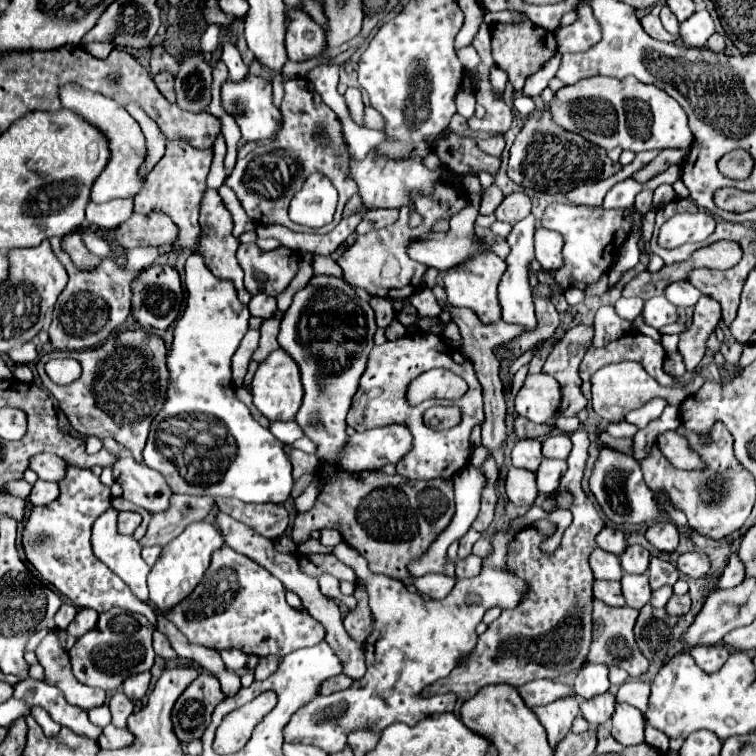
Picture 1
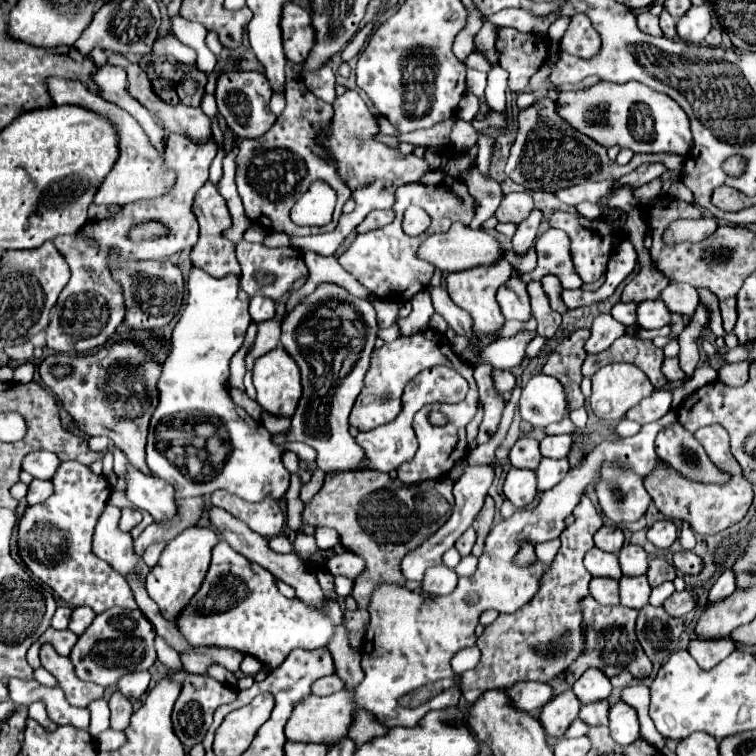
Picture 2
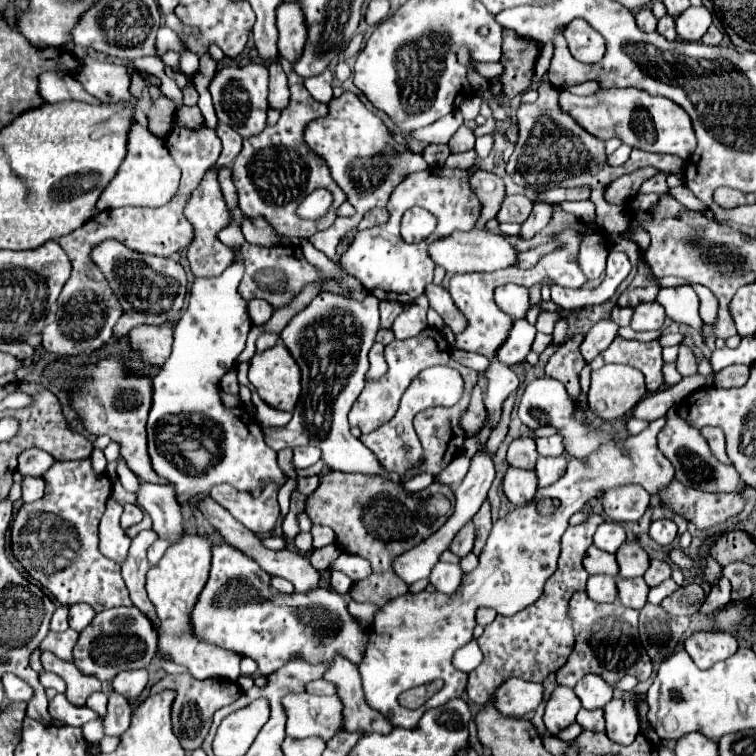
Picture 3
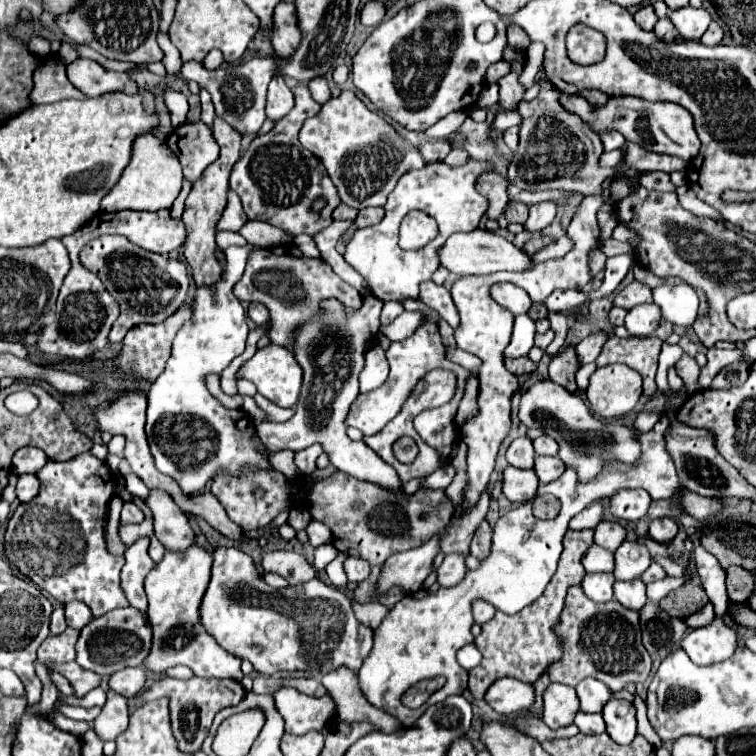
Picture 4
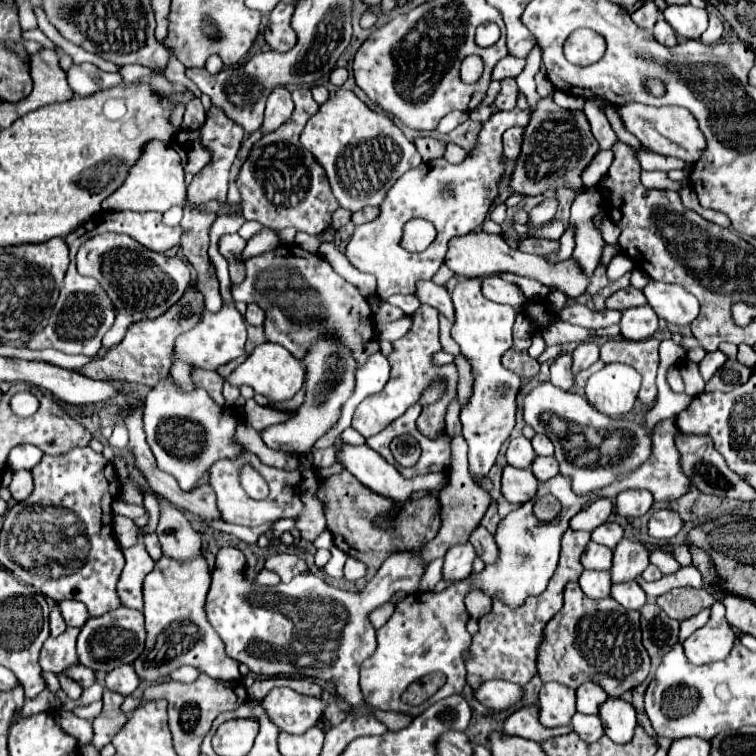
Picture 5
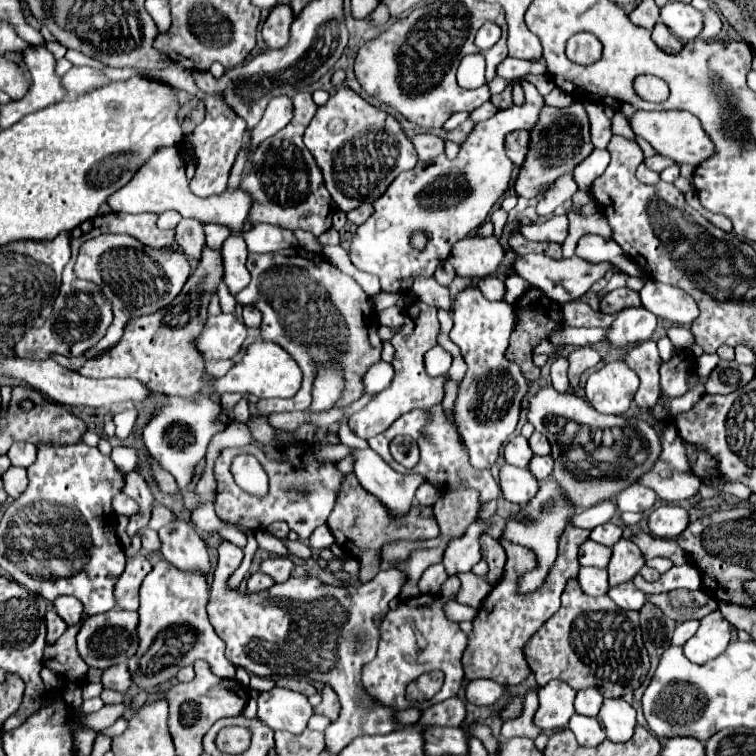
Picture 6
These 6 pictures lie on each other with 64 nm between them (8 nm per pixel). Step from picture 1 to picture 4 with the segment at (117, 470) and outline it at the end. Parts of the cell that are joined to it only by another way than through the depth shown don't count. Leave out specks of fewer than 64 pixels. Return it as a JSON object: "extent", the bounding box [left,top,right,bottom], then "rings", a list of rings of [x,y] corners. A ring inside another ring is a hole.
{"extent":[146,490,196,552],"rings":[[[150,490],[146,504],[154,514],[154,536],[164,544],[168,552],[184,552],[196,544],[196,534],[186,514],[166,492]]]}

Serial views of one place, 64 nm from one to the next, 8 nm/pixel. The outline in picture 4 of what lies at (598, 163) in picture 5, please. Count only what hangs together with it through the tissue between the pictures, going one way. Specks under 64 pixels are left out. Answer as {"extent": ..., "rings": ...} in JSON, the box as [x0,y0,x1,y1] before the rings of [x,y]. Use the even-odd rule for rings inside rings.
{"extent":[600,150,622,168],"rings":[[[622,150],[604,152],[604,154],[600,156],[600,166],[602,166],[602,168],[614,168],[620,160],[622,160]]]}

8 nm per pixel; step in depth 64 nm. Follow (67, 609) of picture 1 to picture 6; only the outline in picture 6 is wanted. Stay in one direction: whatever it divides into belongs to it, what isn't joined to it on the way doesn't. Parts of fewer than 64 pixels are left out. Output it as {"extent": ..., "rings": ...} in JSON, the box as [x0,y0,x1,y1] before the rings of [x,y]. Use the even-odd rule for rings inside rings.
{"extent":[46,608,66,644],"rings":[[[54,608],[46,612],[46,644],[52,644],[66,630],[66,622],[56,614]]]}

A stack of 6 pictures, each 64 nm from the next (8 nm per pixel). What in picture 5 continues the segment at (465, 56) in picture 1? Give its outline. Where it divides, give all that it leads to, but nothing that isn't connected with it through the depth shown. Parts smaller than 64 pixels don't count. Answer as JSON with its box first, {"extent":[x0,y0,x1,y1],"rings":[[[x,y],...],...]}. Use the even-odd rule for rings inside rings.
{"extent":[492,56,524,80],"rings":[[[506,56],[506,58],[502,58],[496,66],[494,66],[494,70],[492,70],[492,78],[494,80],[504,80],[504,78],[516,78],[522,70],[524,70],[524,60],[518,60],[518,58],[510,58],[510,56]]]}

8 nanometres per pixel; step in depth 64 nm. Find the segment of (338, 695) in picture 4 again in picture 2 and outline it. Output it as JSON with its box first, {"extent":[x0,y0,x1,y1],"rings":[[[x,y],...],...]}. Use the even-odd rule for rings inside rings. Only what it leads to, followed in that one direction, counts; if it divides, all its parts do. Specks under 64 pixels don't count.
{"extent":[328,630,388,746],"rings":[[[338,630],[334,640],[330,642],[328,650],[330,650],[332,658],[334,658],[336,676],[340,680],[344,680],[346,690],[354,690],[354,686],[358,686],[362,682],[362,678],[364,678],[362,668],[360,668],[360,652],[354,654],[354,650],[350,650],[344,630]],[[354,710],[352,726],[348,730],[348,736],[356,742],[356,746],[362,746],[372,736],[384,736],[388,728],[378,722],[378,718],[368,710]]]}

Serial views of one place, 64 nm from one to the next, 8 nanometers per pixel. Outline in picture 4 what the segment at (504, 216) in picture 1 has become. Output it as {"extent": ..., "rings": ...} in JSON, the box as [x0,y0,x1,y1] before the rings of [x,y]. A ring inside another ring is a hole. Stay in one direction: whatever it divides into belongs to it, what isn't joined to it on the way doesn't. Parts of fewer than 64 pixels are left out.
{"extent":[504,202,528,224],"rings":[[[508,202],[506,210],[504,210],[504,216],[508,218],[508,222],[524,224],[526,218],[528,218],[528,206],[522,204],[522,202]]]}

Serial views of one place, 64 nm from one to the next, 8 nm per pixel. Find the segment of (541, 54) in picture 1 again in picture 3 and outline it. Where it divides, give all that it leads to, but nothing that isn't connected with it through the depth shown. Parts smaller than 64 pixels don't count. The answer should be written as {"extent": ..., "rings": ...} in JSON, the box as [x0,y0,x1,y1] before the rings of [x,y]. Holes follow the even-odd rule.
{"extent":[500,30,538,100],"rings":[[[504,30],[504,44],[502,44],[502,64],[504,74],[500,76],[502,94],[510,100],[520,96],[532,84],[532,68],[536,64],[534,50],[538,50],[536,42],[518,38],[512,30]]]}

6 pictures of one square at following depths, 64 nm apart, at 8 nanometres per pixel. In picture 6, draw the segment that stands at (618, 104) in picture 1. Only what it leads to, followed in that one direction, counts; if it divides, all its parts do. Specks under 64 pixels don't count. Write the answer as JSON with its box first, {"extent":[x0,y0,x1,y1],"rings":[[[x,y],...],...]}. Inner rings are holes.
{"extent":[544,88,716,166],"rings":[[[554,88],[548,96],[544,96],[544,100],[546,100],[546,104],[548,106],[556,106],[556,108],[566,108],[566,106],[570,106],[570,102],[574,100],[570,94],[566,94],[564,90],[560,90],[560,88]],[[672,110],[672,112],[638,112],[638,114],[634,114],[634,118],[630,118],[630,126],[632,126],[634,134],[648,140],[650,146],[658,154],[672,158],[676,164],[698,166],[716,154],[714,142],[702,130],[698,118],[694,118],[692,114],[686,114],[686,112],[678,112],[678,110]]]}

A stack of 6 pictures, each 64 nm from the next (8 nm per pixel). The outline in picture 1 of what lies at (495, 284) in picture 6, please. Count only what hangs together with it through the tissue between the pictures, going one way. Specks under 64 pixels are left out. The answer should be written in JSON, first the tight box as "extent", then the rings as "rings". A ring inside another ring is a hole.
{"extent":[498,214,536,330],"rings":[[[530,214],[526,218],[517,222],[512,227],[506,242],[510,244],[510,256],[506,258],[508,270],[500,280],[498,286],[498,300],[502,306],[502,320],[510,322],[510,324],[522,324],[526,330],[534,330],[536,328],[536,316],[534,316],[534,304],[532,304],[532,292],[528,286],[528,264],[534,258],[534,226],[536,218]]]}

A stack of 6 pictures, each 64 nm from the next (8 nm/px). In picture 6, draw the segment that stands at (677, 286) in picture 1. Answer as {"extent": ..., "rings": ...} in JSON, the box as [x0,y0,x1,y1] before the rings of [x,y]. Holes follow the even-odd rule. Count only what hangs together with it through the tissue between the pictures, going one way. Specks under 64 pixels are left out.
{"extent":[640,280,698,324],"rings":[[[648,280],[640,290],[640,300],[642,306],[654,316],[674,324],[692,324],[698,318],[698,306],[694,298],[670,284]]]}

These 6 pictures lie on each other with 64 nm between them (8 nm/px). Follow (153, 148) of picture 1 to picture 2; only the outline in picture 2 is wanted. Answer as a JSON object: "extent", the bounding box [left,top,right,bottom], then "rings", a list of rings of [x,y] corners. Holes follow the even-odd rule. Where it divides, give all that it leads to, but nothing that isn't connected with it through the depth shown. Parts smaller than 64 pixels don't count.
{"extent":[92,64,166,150],"rings":[[[112,64],[98,66],[96,72],[92,74],[92,90],[100,98],[104,98],[106,102],[112,102],[112,104],[120,106],[130,116],[134,116],[140,122],[140,126],[144,128],[144,132],[150,136],[154,146],[164,150],[166,132],[158,126],[156,118],[128,94],[126,70],[122,66],[112,66]]]}

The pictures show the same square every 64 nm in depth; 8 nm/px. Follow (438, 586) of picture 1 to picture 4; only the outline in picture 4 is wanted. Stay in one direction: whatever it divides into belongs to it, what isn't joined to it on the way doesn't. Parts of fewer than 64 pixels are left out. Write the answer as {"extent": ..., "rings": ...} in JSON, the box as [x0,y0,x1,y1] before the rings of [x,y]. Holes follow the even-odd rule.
{"extent":[438,552,468,588],"rings":[[[454,552],[448,554],[442,562],[442,566],[438,568],[438,584],[444,588],[458,584],[468,572],[466,558],[468,558],[468,552],[466,554],[454,554]]]}

